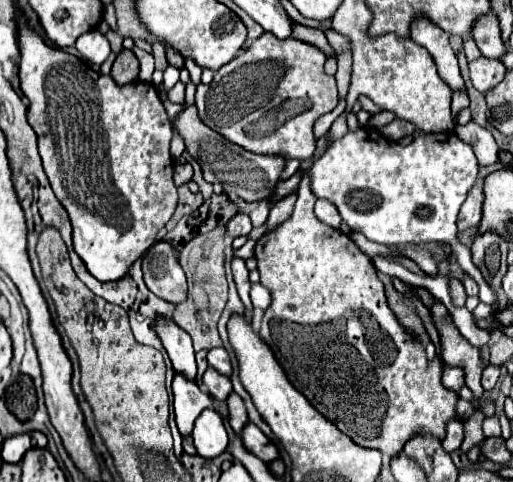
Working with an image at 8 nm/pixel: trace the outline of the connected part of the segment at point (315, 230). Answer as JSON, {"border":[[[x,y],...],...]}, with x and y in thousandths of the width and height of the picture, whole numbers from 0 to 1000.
{"border":[[[596,359],[585,376],[585,388],[581,388],[581,417],[573,425],[573,442],[561,459],[554,459],[550,467],[542,467],[534,479],[526,483],[515,483],[503,500],[499,500],[499,517],[495,517],[495,533],[503,537],[503,562],[507,562],[507,587],[526,600],[526,612],[530,612],[530,629],[526,637],[515,645],[515,662],[511,662],[511,683],[507,683],[507,695],[511,703],[526,716],[526,724],[534,728],[538,745],[546,749],[546,757],[554,761],[561,786],[569,790],[569,799],[593,815],[593,824],[635,865],[643,869],[667,898],[674,898],[694,923],[702,927],[717,927],[717,932],[737,932],[741,940],[756,944],[756,948],[772,948],[784,940],[788,932],[788,919],[811,902],[846,902],[850,911],[865,911],[869,902],[869,882],[877,869],[893,869],[893,857],[889,857],[889,840],[897,832],[893,815],[881,811],[881,807],[869,807],[862,799],[862,770],[865,770],[865,757],[862,757],[862,745],[850,737],[842,749],[834,749],[830,732],[827,732],[827,716],[815,707],[815,699],[807,699],[791,678],[780,674],[780,666],[772,662],[772,654],[764,649],[764,641],[756,637],[756,620],[752,620],[752,608],[749,608],[749,591],[745,583],[737,579],[733,571],[733,554],[725,550],[725,537],[706,525],[698,517],[698,508],[678,492],[671,488],[663,475],[651,475],[651,471],[639,471],[632,467],[628,459],[616,454],[612,438],[608,438],[608,425],[604,421],[616,421],[616,405],[604,388],[604,359]]]}

